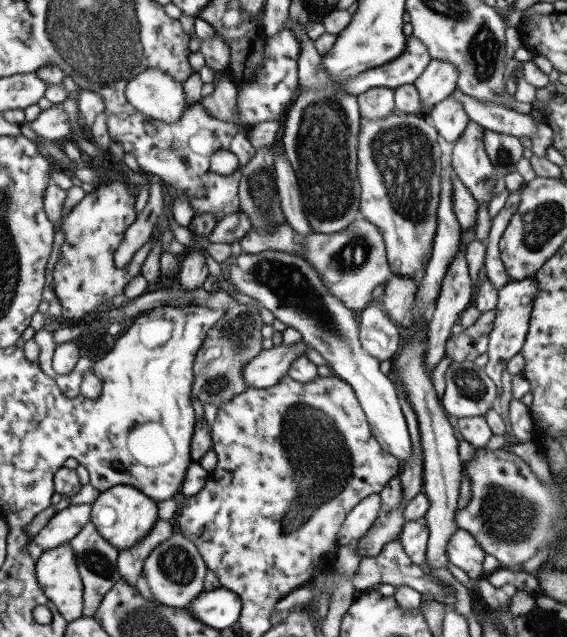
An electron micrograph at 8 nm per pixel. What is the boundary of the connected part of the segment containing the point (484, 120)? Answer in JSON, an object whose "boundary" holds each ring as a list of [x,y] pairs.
{"boundary":[[[455,89],[449,98],[454,98],[467,114],[469,120],[484,129],[515,137],[535,135],[536,124],[530,114],[521,114],[511,108],[494,103],[482,103],[473,97],[467,97]]]}

